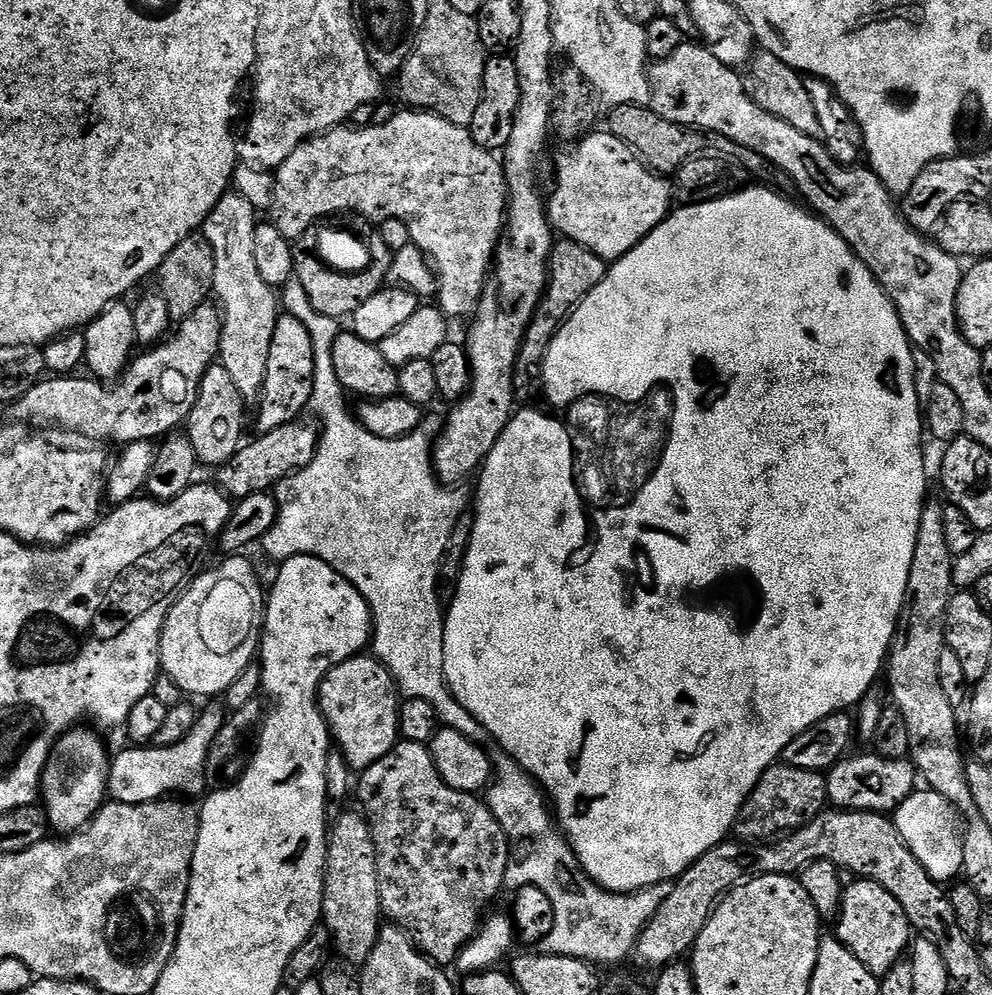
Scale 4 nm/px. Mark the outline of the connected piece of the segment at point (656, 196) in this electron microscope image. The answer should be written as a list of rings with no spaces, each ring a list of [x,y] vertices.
[[[607,130],[593,131],[579,142],[573,143],[569,152],[556,156],[556,189],[547,197],[548,221],[557,233],[586,246],[605,262],[621,260],[634,246],[651,234],[673,211],[674,188],[663,175],[647,168],[631,148]]]

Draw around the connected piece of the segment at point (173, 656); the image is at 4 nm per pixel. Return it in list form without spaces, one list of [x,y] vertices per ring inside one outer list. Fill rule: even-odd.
[[[232,554],[224,558],[217,568],[204,573],[201,571],[168,612],[160,635],[160,666],[163,675],[170,677],[180,687],[181,693],[223,697],[234,678],[238,678],[238,674],[257,659],[264,627],[266,592],[260,589],[260,580],[246,557],[244,554]]]

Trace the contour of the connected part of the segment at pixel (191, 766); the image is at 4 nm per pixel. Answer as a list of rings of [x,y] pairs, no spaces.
[[[220,708],[201,711],[196,717],[195,726],[184,740],[159,746],[128,746],[125,752],[120,752],[117,756],[115,753],[108,766],[111,799],[118,804],[148,804],[152,800],[163,800],[173,794],[184,798],[199,797],[205,791],[204,772],[208,768],[212,743],[226,723],[225,709]]]

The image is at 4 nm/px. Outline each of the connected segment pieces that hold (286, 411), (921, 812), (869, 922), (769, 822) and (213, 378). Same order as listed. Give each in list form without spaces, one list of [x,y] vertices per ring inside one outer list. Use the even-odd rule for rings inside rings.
[[[282,314],[276,320],[273,341],[270,342],[270,362],[266,362],[266,382],[255,405],[255,431],[263,434],[278,430],[278,426],[297,423],[303,417],[300,415],[305,415],[313,390],[314,350],[310,334],[300,320]]]
[[[931,790],[913,792],[906,802],[902,802],[902,806],[896,808],[894,823],[898,834],[902,834],[902,842],[910,846],[910,854],[914,854],[914,858],[926,866],[926,874],[930,874],[932,880],[955,881],[961,875],[964,845],[962,817],[953,804],[942,798],[942,794]]]
[[[856,878],[851,882],[853,884],[849,883],[844,890],[834,936],[850,950],[850,954],[854,954],[854,958],[858,958],[858,962],[862,962],[862,966],[866,966],[866,970],[870,970],[872,976],[882,978],[905,959],[914,939],[914,929],[890,890],[867,878]]]
[[[777,762],[762,774],[758,786],[754,786],[750,798],[746,798],[736,819],[734,836],[740,842],[768,842],[805,828],[828,807],[828,777],[825,773],[798,770]]]
[[[214,362],[206,370],[196,395],[196,401],[186,421],[186,434],[194,446],[194,454],[201,465],[222,466],[242,447],[240,435],[244,432],[244,407],[246,401],[238,394],[234,378],[219,362]]]

